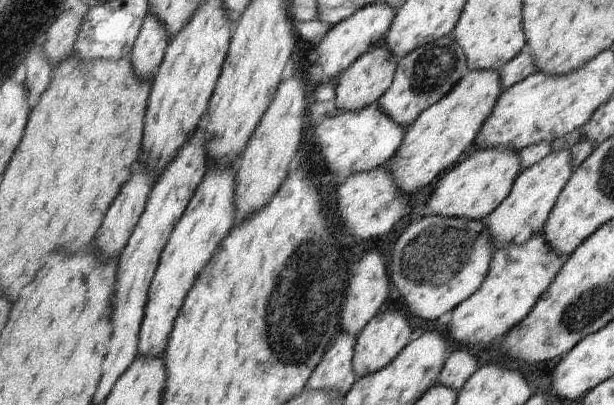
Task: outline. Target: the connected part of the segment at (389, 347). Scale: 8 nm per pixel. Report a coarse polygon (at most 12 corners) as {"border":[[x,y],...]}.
{"border":[[382,308],[358,335],[356,377],[384,369],[415,336],[406,315]]}

